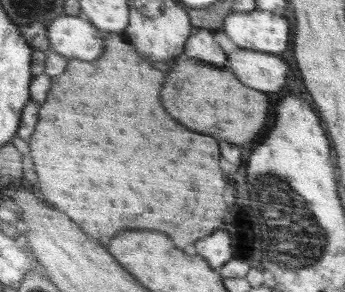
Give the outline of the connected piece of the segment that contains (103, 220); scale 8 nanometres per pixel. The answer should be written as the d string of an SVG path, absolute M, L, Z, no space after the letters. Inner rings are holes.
M122 33L106 34L103 42L106 50L98 61L86 63L70 58L72 61L66 65L64 75L52 81L48 97L40 107L40 121L36 123L36 131L28 143L38 173L38 187L48 203L64 211L74 223L80 223L80 227L96 239L112 237L122 229L156 229L172 235L172 239L176 239L176 247L182 249L210 235L214 227L224 223L224 177L218 167L218 143L208 135L192 133L168 117L158 103L158 89L164 83L164 73L140 59ZM198 181L206 181L204 187ZM140 207L144 213L138 213Z

